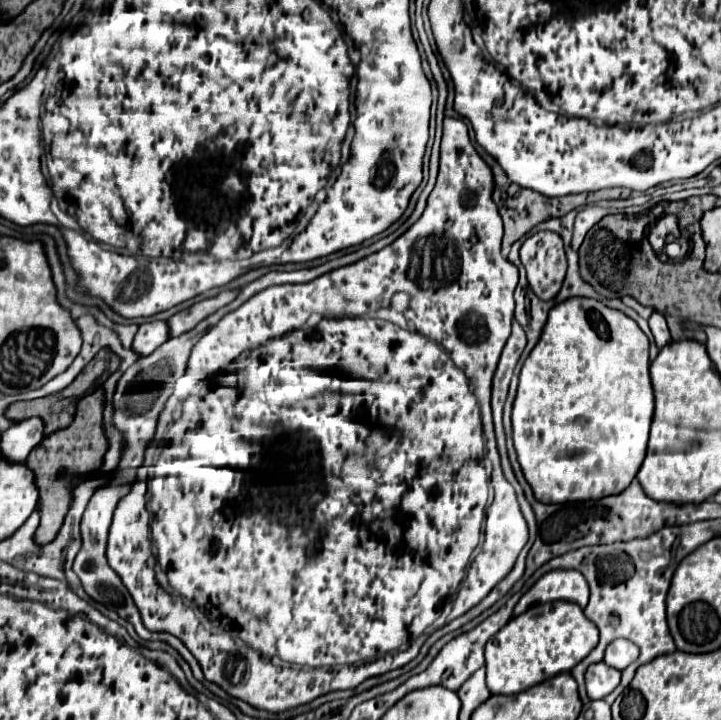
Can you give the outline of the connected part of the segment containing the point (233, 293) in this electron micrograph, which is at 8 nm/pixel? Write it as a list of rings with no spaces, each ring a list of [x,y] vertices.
[[[223,290],[221,294],[213,296],[213,298],[205,298],[197,304],[193,304],[191,308],[185,308],[181,312],[177,312],[175,316],[169,318],[169,324],[171,324],[171,336],[179,336],[187,330],[191,330],[193,326],[197,326],[203,318],[211,316],[213,312],[217,312],[219,308],[227,306],[229,302],[233,302],[233,298],[237,298],[241,290]]]

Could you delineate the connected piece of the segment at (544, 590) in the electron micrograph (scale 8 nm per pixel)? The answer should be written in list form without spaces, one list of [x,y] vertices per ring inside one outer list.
[[[551,570],[543,574],[521,596],[521,600],[513,610],[513,616],[523,614],[535,602],[553,602],[553,600],[569,600],[585,608],[589,600],[589,586],[583,574],[577,570]]]

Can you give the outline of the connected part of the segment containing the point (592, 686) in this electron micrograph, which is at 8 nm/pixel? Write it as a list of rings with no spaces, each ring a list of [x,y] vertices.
[[[597,662],[591,664],[585,672],[585,684],[587,684],[587,694],[591,700],[599,700],[605,698],[609,692],[613,692],[613,688],[619,684],[621,680],[621,672],[607,666],[605,662]]]

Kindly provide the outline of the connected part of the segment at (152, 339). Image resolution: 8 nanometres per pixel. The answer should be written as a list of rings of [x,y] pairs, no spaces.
[[[165,320],[145,322],[139,326],[139,332],[133,340],[133,350],[139,350],[141,356],[147,356],[167,340],[169,340],[169,324]]]

